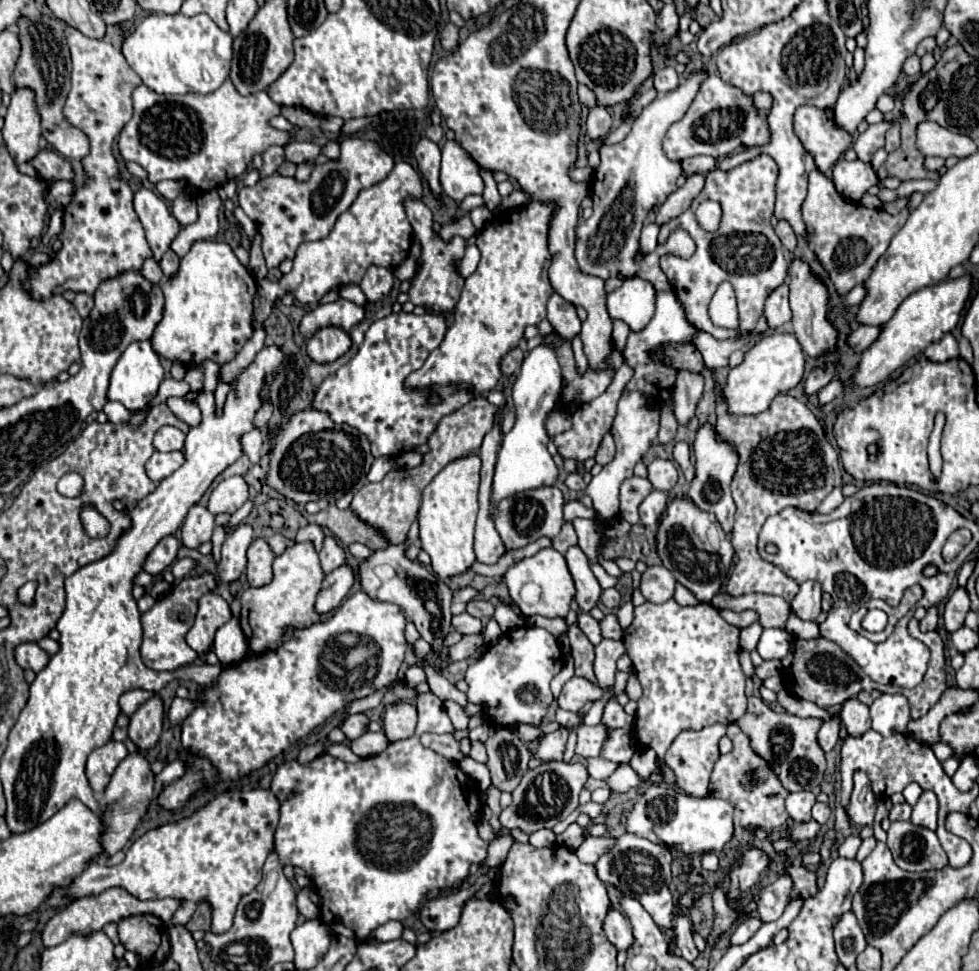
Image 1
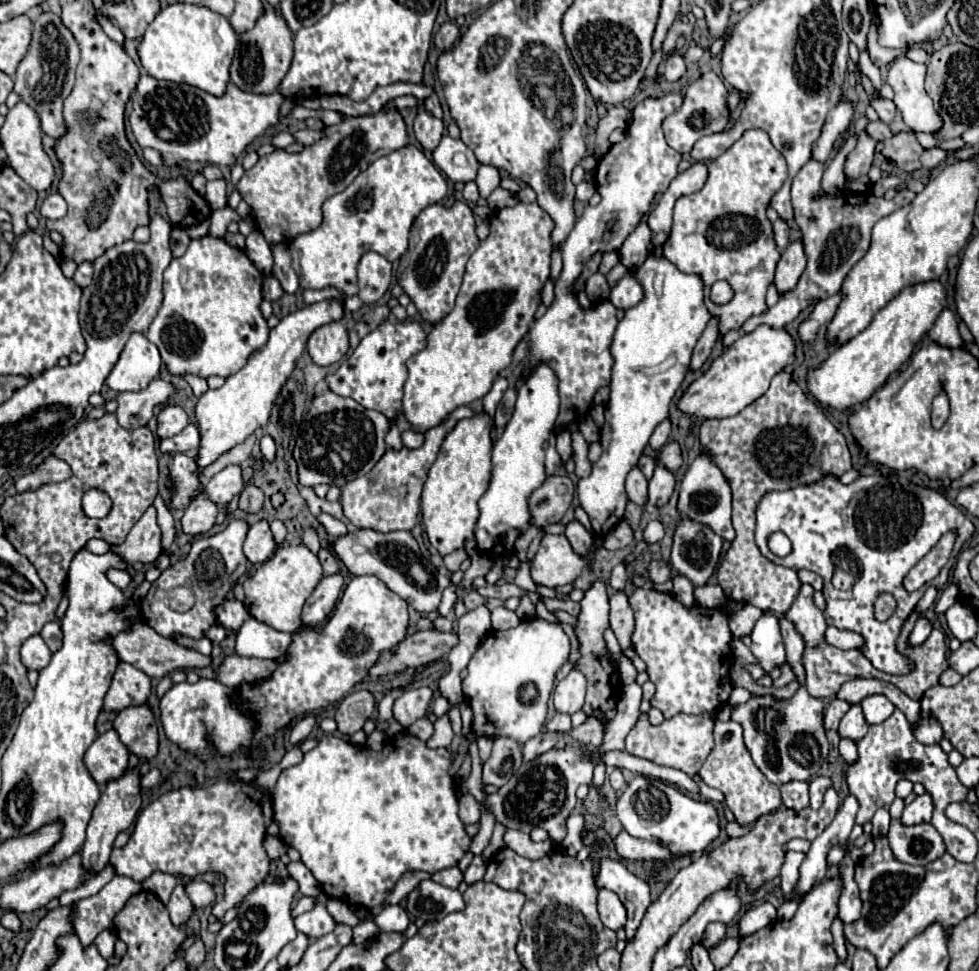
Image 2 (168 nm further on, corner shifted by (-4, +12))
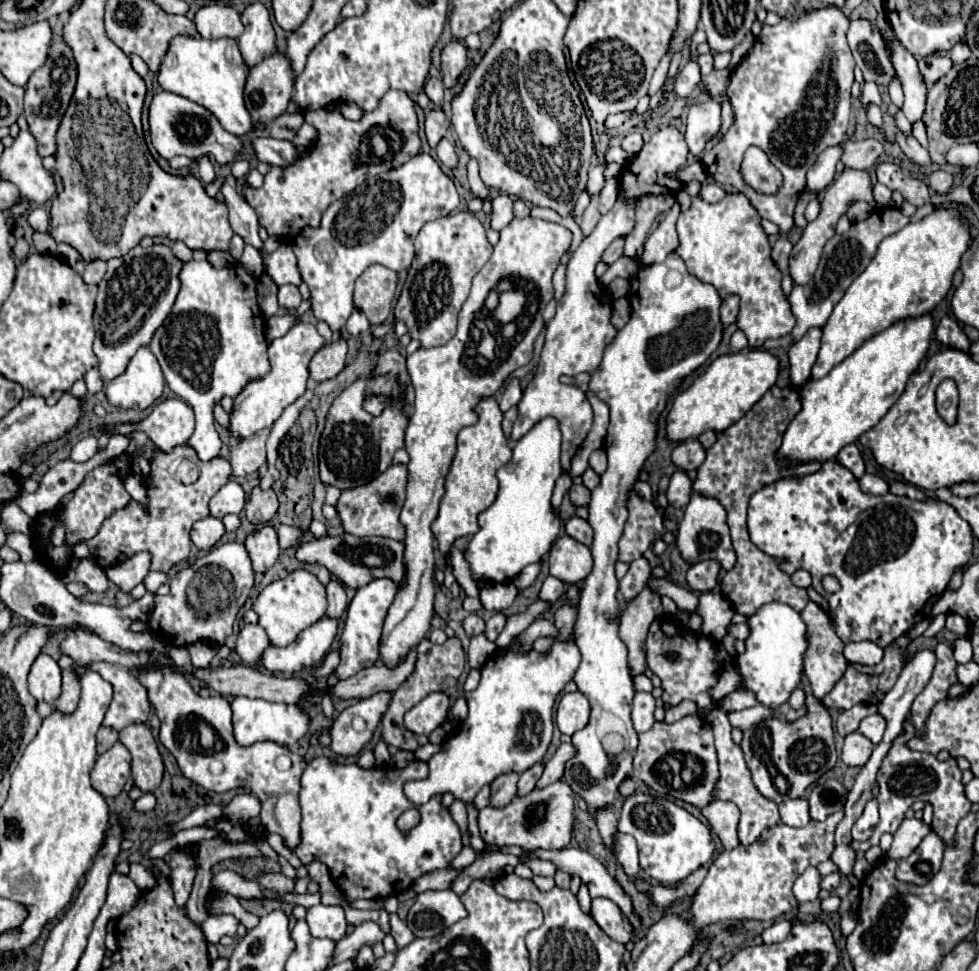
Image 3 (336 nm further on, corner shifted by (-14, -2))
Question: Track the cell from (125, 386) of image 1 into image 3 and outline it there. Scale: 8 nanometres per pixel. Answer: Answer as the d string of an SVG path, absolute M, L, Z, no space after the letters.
M142 346L132 356L126 370L106 384L104 394L114 408L146 410L162 396L164 384L156 356L148 346Z

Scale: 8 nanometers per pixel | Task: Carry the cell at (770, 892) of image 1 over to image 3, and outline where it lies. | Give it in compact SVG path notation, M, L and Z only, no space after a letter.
M806 868L804 874L798 876L798 880L794 882L794 896L798 898L798 902L810 902L810 900L818 898L820 878L822 876L816 868Z

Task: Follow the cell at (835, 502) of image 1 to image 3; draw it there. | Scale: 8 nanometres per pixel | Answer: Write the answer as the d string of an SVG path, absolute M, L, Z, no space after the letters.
M864 474L864 476L860 478L860 488L862 488L862 492L866 492L866 494L882 496L882 494L888 492L888 482L882 480L882 478L876 476L876 474Z

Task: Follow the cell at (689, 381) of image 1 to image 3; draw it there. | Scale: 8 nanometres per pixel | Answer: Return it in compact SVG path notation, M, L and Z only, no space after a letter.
M730 294L730 296L722 302L720 314L722 314L722 324L724 324L724 326L736 322L736 316L738 316L738 300L740 300L740 298L736 298L736 294Z

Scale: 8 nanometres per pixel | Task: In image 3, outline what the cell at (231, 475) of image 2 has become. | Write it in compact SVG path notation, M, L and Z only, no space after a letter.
M230 480L228 484L224 484L210 500L208 504L210 514L214 518L222 518L226 514L240 514L244 508L244 490L238 482Z

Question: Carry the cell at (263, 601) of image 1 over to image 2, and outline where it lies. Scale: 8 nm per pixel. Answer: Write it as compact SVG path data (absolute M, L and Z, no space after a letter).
M304 544L282 546L244 582L244 604L258 622L264 622L280 632L294 634L302 628L302 606L320 578L322 564L314 552L310 552Z

